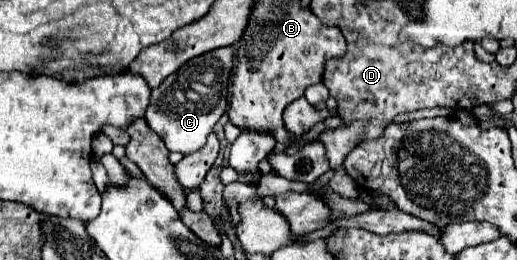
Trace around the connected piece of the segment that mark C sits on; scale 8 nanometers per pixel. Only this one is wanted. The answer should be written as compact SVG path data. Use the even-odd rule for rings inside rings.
M228 46L218 48L186 62L186 66L178 68L170 78L162 82L162 86L152 90L150 106L146 110L144 120L164 140L170 152L190 154L204 146L214 124L226 110L232 64L234 64L232 48ZM176 90L184 90L184 100L176 100Z

